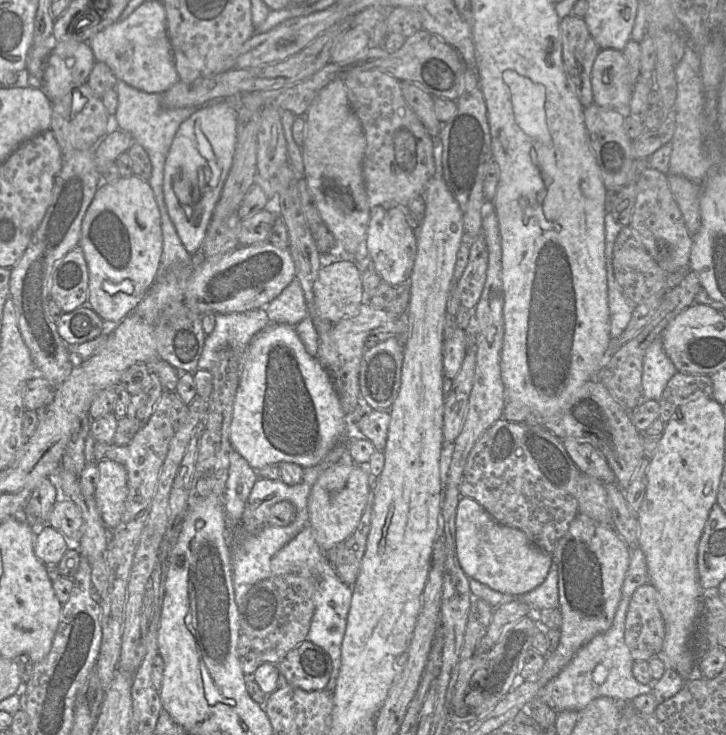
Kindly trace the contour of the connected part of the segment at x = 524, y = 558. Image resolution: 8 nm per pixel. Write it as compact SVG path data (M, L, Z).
M461 497L456 514L456 549L467 577L512 596L524 595L546 579L553 563L551 554L532 543L520 529L499 524L474 499Z

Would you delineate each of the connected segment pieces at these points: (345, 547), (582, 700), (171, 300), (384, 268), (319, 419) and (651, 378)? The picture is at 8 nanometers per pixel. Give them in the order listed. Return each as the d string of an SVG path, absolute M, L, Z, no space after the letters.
M370 490L366 507L356 530L342 544L325 552L339 579L350 587L355 584L359 576L371 527L373 503L374 491Z
M640 548L631 549L631 561L622 587L622 597L612 625L581 647L572 660L539 693L539 698L557 713L564 710L581 712L599 697L609 697L622 704L631 702L639 695L652 693L652 685L642 684L635 679L632 671L635 660L625 643L625 621L630 600L635 590L647 583L649 575L645 555Z
M175 268L166 276L157 279L133 313L153 327L159 358L179 372L193 374L198 369L197 364L204 348L206 334L202 316L191 311L184 303L185 279L189 271L190 269Z
M400 206L372 208L365 247L382 281L393 287L408 283L417 253L417 234L408 225L404 208Z
M269 324L249 343L242 361L233 416L230 443L256 471L269 465L291 462L308 468L317 465L340 441L348 440L350 419L344 412L334 384L317 357L311 356L295 326Z
M661 337L655 338L646 349L643 358L643 398L658 402L667 382L676 372L676 367L664 351Z

